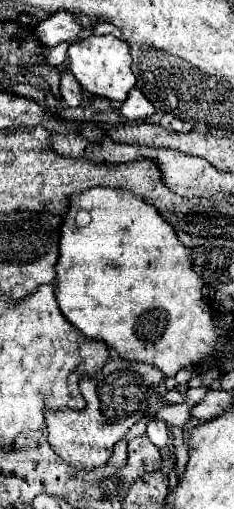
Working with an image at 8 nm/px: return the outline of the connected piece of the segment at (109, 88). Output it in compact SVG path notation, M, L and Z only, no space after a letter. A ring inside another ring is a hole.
M91 34L85 40L77 40L67 50L69 56L69 70L77 78L77 82L83 86L83 90L107 98L107 100L119 100L123 102L127 92L135 86L135 74L131 72L131 54L129 44L123 38L117 38L113 34L107 36L95 36Z

